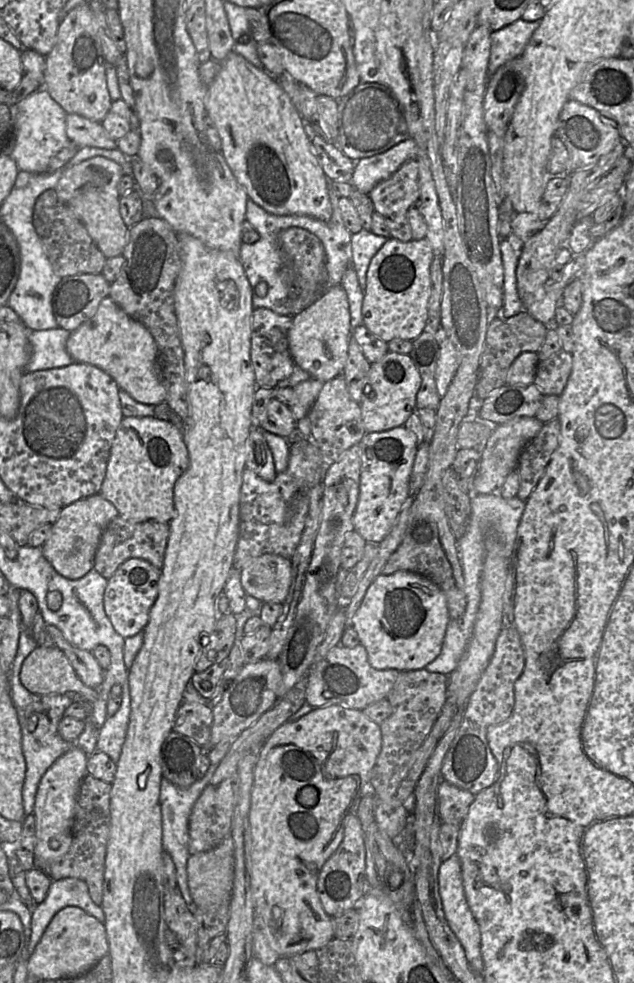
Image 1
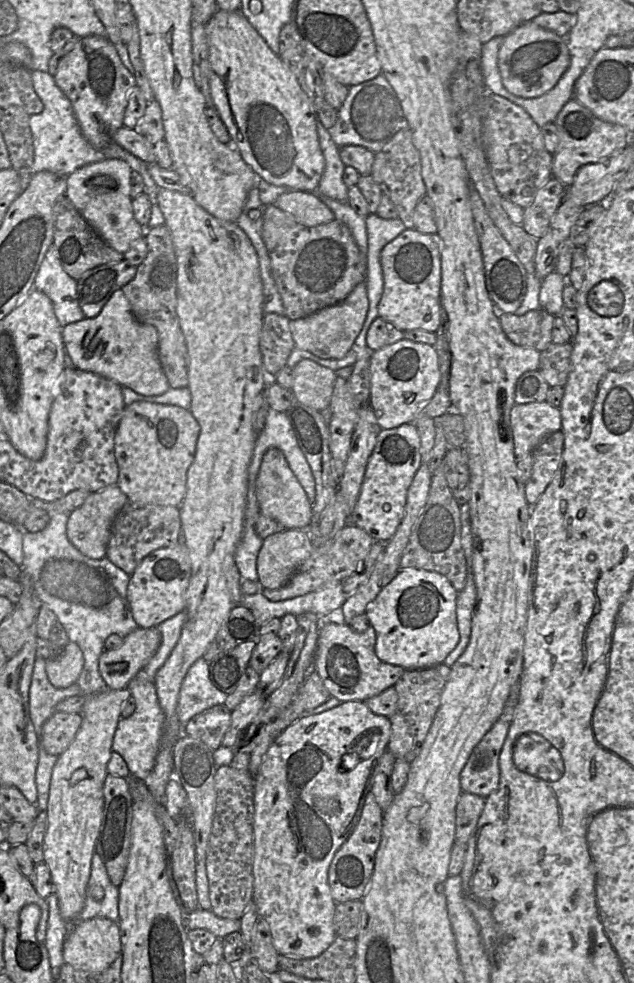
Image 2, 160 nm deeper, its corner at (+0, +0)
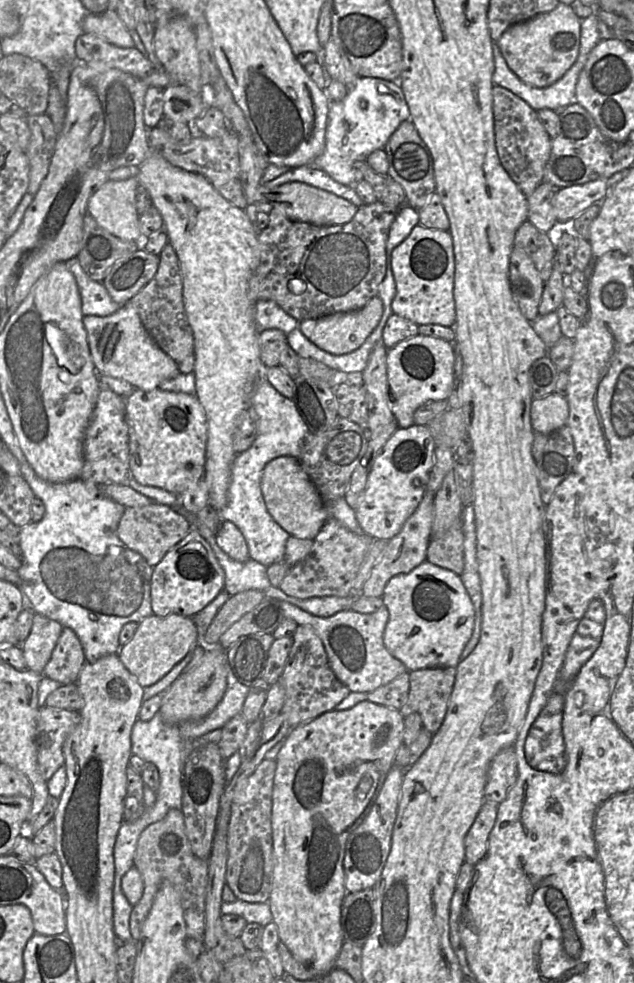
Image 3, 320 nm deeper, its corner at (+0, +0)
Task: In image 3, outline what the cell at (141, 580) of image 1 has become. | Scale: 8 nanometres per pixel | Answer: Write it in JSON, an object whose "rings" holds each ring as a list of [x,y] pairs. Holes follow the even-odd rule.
{"rings":[[[195,530],[171,548],[153,567],[151,607],[160,617],[179,615],[193,617],[224,590],[225,574],[210,544]]]}

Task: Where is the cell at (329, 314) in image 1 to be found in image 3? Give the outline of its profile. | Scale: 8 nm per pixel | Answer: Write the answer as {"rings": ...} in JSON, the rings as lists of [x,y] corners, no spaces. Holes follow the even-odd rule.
{"rings":[[[375,296],[359,310],[303,320],[299,322],[298,328],[318,348],[333,355],[344,355],[355,351],[365,342],[378,325],[382,314],[382,300],[378,296]]]}

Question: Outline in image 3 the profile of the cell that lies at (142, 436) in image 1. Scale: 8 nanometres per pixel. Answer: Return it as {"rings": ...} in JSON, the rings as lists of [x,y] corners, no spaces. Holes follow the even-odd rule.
{"rings":[[[158,387],[145,391],[135,390],[126,399],[126,423],[128,426],[129,466],[132,478],[145,486],[161,488],[181,495],[204,476],[207,418],[203,406],[195,394],[164,391]]]}

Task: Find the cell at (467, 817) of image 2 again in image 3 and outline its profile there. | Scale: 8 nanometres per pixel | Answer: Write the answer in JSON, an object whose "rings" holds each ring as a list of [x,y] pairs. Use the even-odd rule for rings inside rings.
{"rings":[[[483,803],[464,839],[465,861],[476,866],[485,856],[490,833],[497,818],[494,803]]]}

